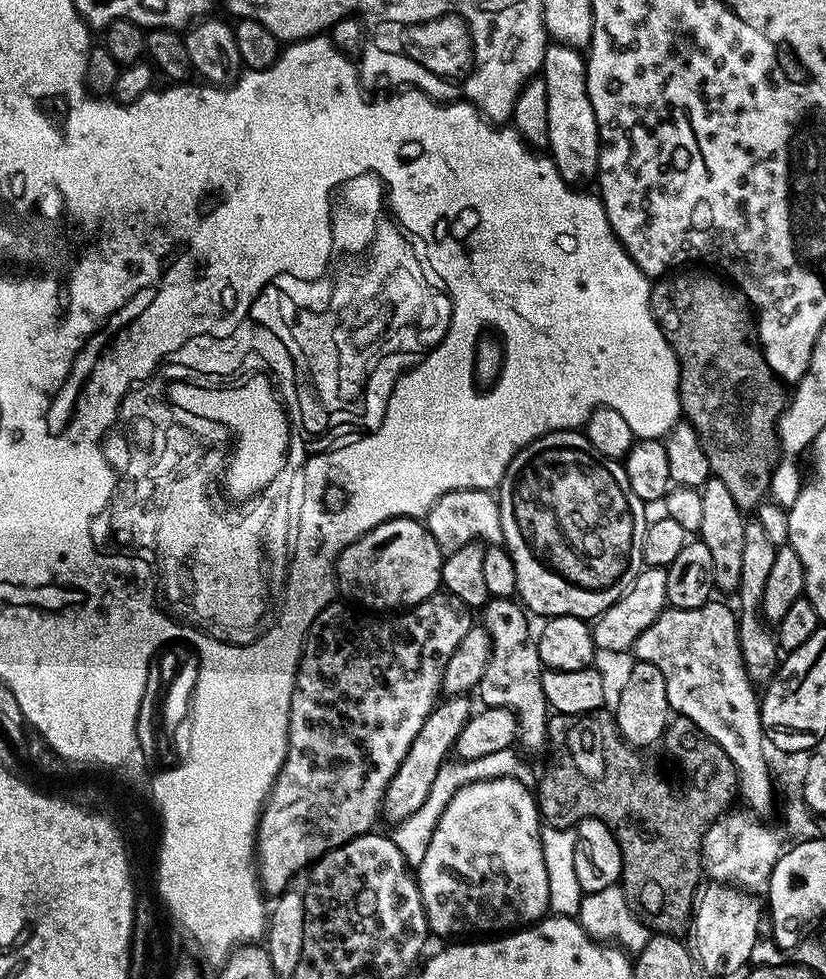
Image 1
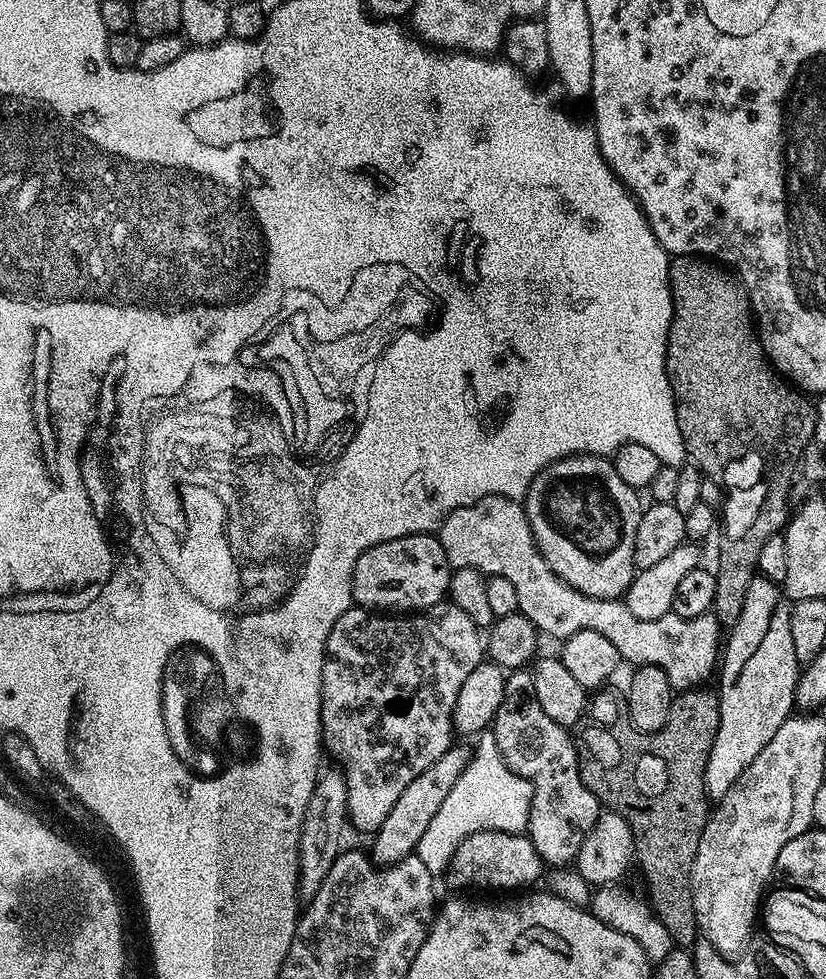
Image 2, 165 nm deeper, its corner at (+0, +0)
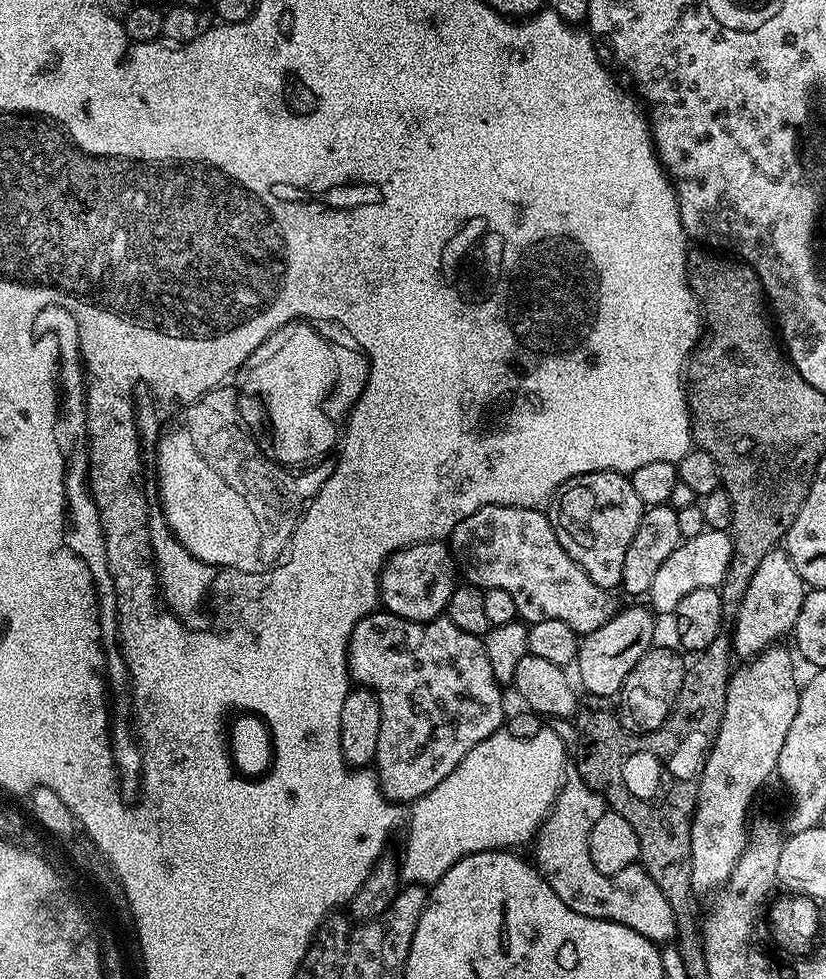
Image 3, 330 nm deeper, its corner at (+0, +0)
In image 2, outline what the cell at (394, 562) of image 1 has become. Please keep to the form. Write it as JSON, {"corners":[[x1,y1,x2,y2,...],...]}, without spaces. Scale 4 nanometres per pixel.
{"corners":[[435,535,403,536,370,546,358,558,352,575,352,599,359,607,380,614,415,614,447,597,454,569]]}

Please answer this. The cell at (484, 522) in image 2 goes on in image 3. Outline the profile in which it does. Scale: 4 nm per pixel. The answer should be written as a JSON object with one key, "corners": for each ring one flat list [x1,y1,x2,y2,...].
{"corners":[[487,504,482,506,482,510,474,510,474,514,470,514,470,518,462,518,462,522,458,522,454,526,450,537,450,551,452,559,456,562,459,575,463,577,467,583,476,585,477,588,483,590,485,588,493,588,494,590,506,590,506,594,510,594,510,598,514,598,514,606,516,607,516,615,519,619,527,622,529,625,538,622,546,622,547,620,557,620,558,622,566,622,577,634,587,634,598,630,598,626,602,626,614,614,612,608,612,600,607,591,596,585,596,583,585,574,582,566,578,566,578,562,574,562,574,558,570,558,570,554,566,554,566,550,562,550,562,542,558,542,558,534,556,533,556,525,551,519,544,517,545,513,539,508,515,508,514,506,498,506,497,504]]}

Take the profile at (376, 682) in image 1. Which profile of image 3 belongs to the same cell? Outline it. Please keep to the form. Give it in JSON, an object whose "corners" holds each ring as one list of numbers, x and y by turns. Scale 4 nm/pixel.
{"corners":[[377,610,362,618,358,626,350,634,348,643,348,675,359,687,368,688,376,695,382,710,382,730,378,730,378,750,374,761,374,771,376,779,380,782,380,789,386,799,401,806,411,805,413,800,422,798,434,790,434,786,445,783,448,777,455,773,458,762,478,746,486,738,490,738,495,732,501,731,506,724,506,711,504,712,504,696,502,686,494,678,494,670,490,670,490,658,486,658,486,646,481,637,474,634,466,634,466,630,454,626,447,618,437,618,427,622,418,620,407,620,401,616,396,616,387,610]]}

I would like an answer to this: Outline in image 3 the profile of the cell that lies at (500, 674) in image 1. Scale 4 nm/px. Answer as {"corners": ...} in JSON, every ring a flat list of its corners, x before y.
{"corners":[[578,774,565,775,560,785,560,793,556,795,551,810,544,817,544,823,540,825,534,837,536,869,542,874,542,878,546,878,550,890,554,890,554,894,558,894,558,898,562,898,562,902,566,902,570,910,590,918,618,922,634,930,634,934,642,934,642,938,652,941,657,946,667,945,676,939,676,912,670,906,670,902,666,902,662,890,658,890,654,878,646,874,644,867,635,863,626,870,618,870,618,874,607,876,594,870,594,862,590,862,590,830,594,830,594,822,602,818,605,810,603,796,599,796,583,778]]}

